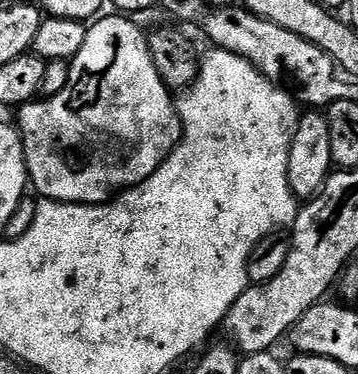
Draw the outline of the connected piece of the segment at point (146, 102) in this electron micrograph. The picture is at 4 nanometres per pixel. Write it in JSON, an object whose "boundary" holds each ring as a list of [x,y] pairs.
{"boundary":[[[99,17],[87,29],[84,48],[80,48],[78,55],[70,62],[70,79],[66,87],[55,98],[49,99],[45,103],[47,106],[27,104],[17,111],[16,129],[22,135],[22,147],[26,157],[26,173],[33,189],[35,186],[42,193],[41,197],[51,202],[78,202],[82,206],[96,206],[99,202],[108,202],[111,198],[121,194],[122,191],[131,190],[132,187],[148,180],[148,176],[152,176],[152,172],[156,172],[156,168],[160,168],[160,164],[164,164],[166,157],[176,149],[178,143],[182,140],[182,117],[178,115],[175,95],[170,87],[163,84],[160,72],[156,72],[156,64],[152,64],[152,52],[146,43],[144,30],[141,30],[134,23],[137,21],[131,20],[129,17],[106,17]]]}

